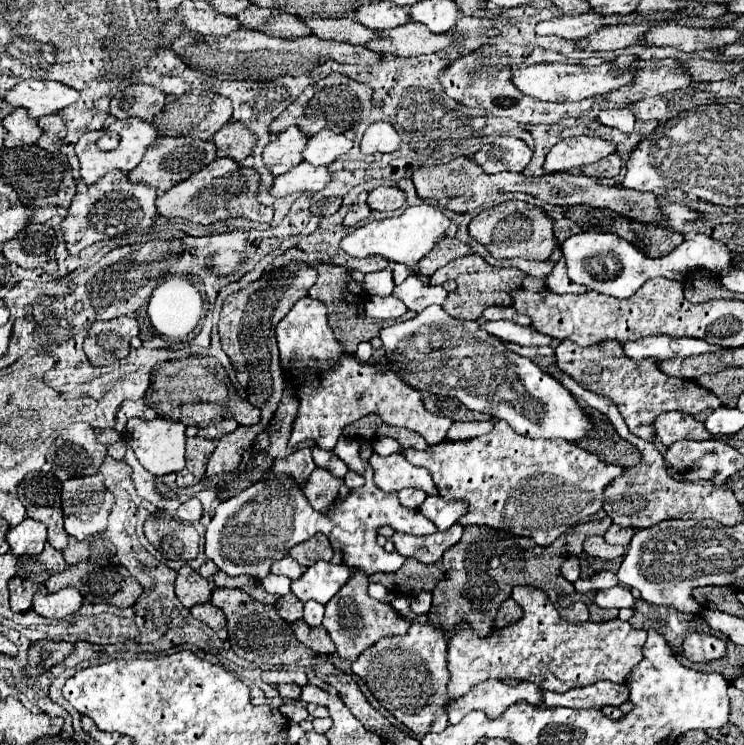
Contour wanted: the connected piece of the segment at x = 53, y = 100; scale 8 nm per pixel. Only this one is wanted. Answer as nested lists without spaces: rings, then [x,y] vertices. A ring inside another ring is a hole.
[[[25,79],[5,95],[5,101],[15,107],[25,107],[33,119],[39,119],[79,101],[79,93],[77,89],[59,81]]]

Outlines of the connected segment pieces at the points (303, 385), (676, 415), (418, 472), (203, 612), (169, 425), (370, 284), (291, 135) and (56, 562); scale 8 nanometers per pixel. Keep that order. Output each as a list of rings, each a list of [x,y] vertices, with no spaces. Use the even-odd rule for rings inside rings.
[[[303,297],[275,327],[281,365],[291,369],[291,375],[299,387],[299,413],[293,423],[289,445],[295,447],[303,439],[313,439],[317,447],[331,451],[341,437],[341,429],[363,415],[377,413],[389,425],[413,429],[425,437],[429,445],[445,441],[451,419],[435,415],[425,409],[421,393],[395,373],[375,371],[369,363],[359,363],[355,357],[344,357],[345,353],[329,327],[325,305],[317,299]]]
[[[671,411],[663,413],[655,421],[657,429],[657,439],[669,447],[679,439],[695,439],[695,441],[705,441],[711,437],[711,433],[705,429],[701,421],[697,421],[693,415]]]
[[[373,453],[369,463],[375,471],[375,485],[383,491],[399,491],[403,487],[413,487],[425,491],[427,495],[437,495],[431,473],[425,467],[411,465],[401,453],[393,453],[389,457]]]
[[[203,603],[203,605],[191,607],[191,615],[207,623],[217,633],[219,639],[227,639],[227,623],[225,623],[225,613],[221,609],[217,609],[211,603]]]
[[[133,417],[127,421],[125,441],[135,451],[139,463],[155,477],[177,473],[185,467],[185,425],[179,421],[169,421],[163,417],[145,421],[141,417]]]
[[[383,269],[383,271],[375,271],[375,273],[367,273],[365,275],[365,289],[369,291],[369,295],[379,295],[379,297],[387,297],[393,291],[393,275],[391,269]]]
[[[289,127],[287,131],[279,133],[263,151],[263,161],[271,169],[273,175],[281,175],[291,167],[303,161],[303,147],[307,145],[309,137],[303,135],[297,127]]]
[[[47,543],[39,555],[21,555],[19,557],[17,575],[31,581],[31,583],[43,583],[51,575],[61,573],[63,569],[67,569],[63,555]]]

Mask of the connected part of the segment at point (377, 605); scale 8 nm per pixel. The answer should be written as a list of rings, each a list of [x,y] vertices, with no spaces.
[[[359,571],[351,577],[343,589],[325,605],[325,619],[323,627],[327,629],[329,637],[337,647],[337,655],[347,661],[355,661],[367,647],[373,647],[381,637],[391,635],[405,635],[411,627],[411,621],[399,615],[389,603],[381,603],[367,595],[367,575]]]

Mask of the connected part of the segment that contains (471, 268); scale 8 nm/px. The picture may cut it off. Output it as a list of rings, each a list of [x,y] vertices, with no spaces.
[[[471,253],[465,257],[459,257],[451,263],[447,263],[445,267],[441,267],[433,277],[431,277],[431,285],[441,285],[449,279],[457,281],[457,289],[453,293],[449,293],[443,309],[457,317],[457,319],[477,319],[481,317],[483,309],[489,305],[503,305],[503,307],[513,307],[513,299],[511,295],[515,291],[521,291],[521,283],[527,277],[527,273],[523,273],[517,267],[493,267],[489,265],[483,257]]]

